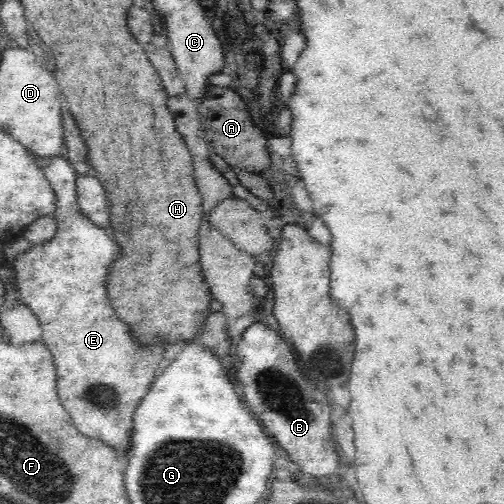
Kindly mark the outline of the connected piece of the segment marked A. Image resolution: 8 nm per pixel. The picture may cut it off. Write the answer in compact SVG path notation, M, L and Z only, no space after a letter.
M212 85L207 98L194 103L198 108L202 126L207 130L212 150L230 166L259 174L270 166L270 154L266 149L269 146L269 138L263 129L255 124L248 105L239 93L228 87Z

